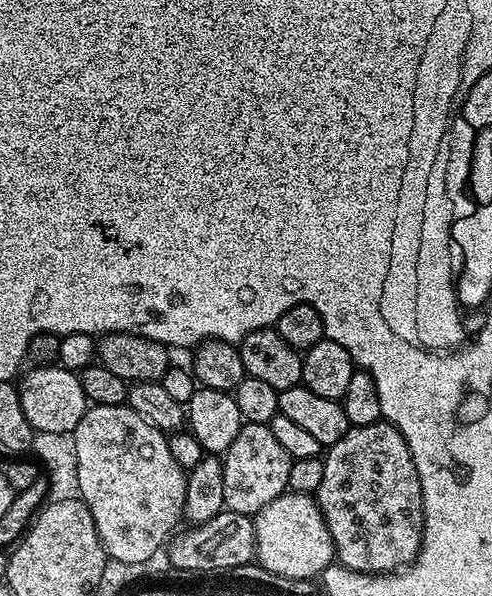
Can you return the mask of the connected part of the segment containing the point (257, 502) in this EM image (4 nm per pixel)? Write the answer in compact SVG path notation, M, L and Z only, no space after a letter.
M245 423L238 430L238 438L230 442L227 452L223 453L224 469L222 470L222 494L224 506L228 512L237 512L243 516L254 517L268 503L273 502L280 495L288 491L288 479L290 478L290 466L292 457L288 456L281 443L274 438L269 425Z

